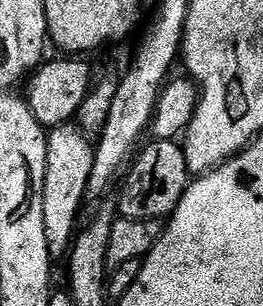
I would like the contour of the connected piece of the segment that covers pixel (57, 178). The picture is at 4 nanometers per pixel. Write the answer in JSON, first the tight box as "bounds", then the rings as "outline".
{"bounds":[44,123,94,257],"outline":[[[77,123],[62,124],[58,128],[49,129],[48,162],[44,170],[44,238],[48,238],[48,250],[51,257],[62,257],[70,250],[72,241],[79,229],[78,214],[82,210],[82,203],[88,200],[88,182],[92,178],[94,165],[94,149],[91,137],[78,127]]]}

